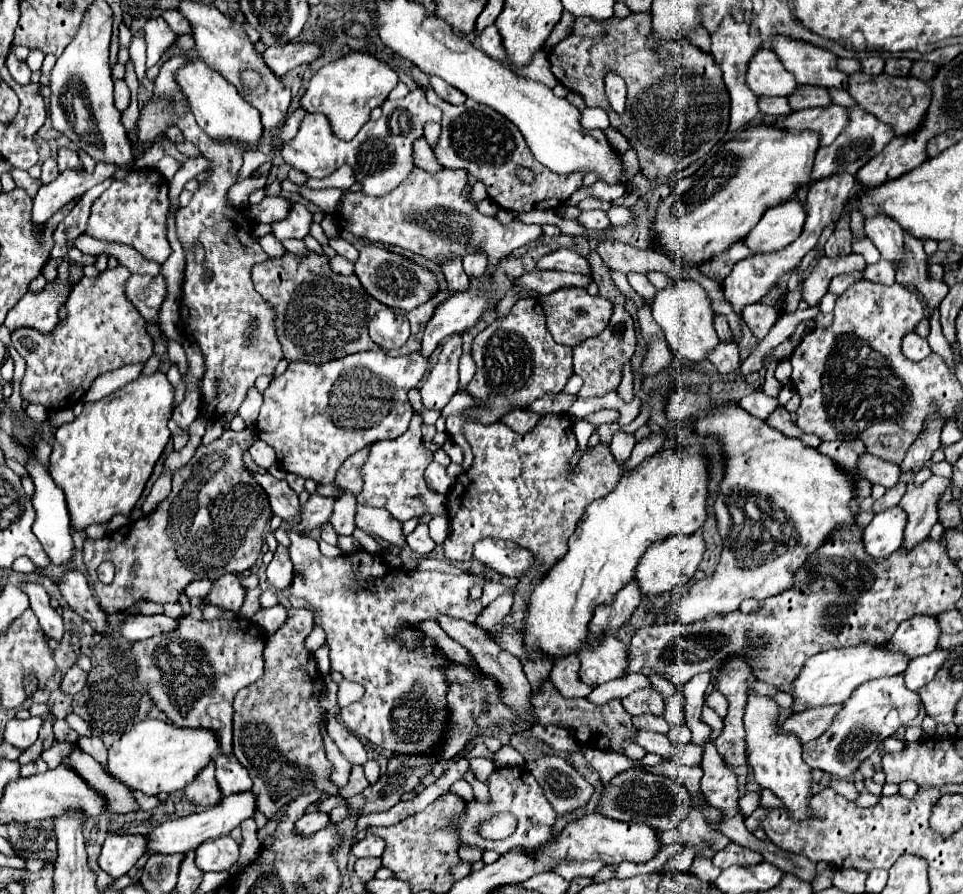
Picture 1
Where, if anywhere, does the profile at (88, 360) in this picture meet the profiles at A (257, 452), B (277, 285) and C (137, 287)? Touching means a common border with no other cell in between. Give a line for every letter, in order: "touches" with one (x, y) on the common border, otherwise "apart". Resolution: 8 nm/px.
A: apart
B: apart
C: touches (131, 303)

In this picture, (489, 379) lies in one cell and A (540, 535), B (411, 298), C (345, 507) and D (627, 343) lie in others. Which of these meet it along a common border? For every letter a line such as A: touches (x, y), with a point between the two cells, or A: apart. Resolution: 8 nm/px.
A: touches (468, 441)
B: apart
C: apart
D: touches (572, 361)

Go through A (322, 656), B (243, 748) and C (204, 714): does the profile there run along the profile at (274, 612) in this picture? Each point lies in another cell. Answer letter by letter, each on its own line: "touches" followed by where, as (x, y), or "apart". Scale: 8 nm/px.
A: apart
B: touches (280, 626)
C: touches (257, 628)

